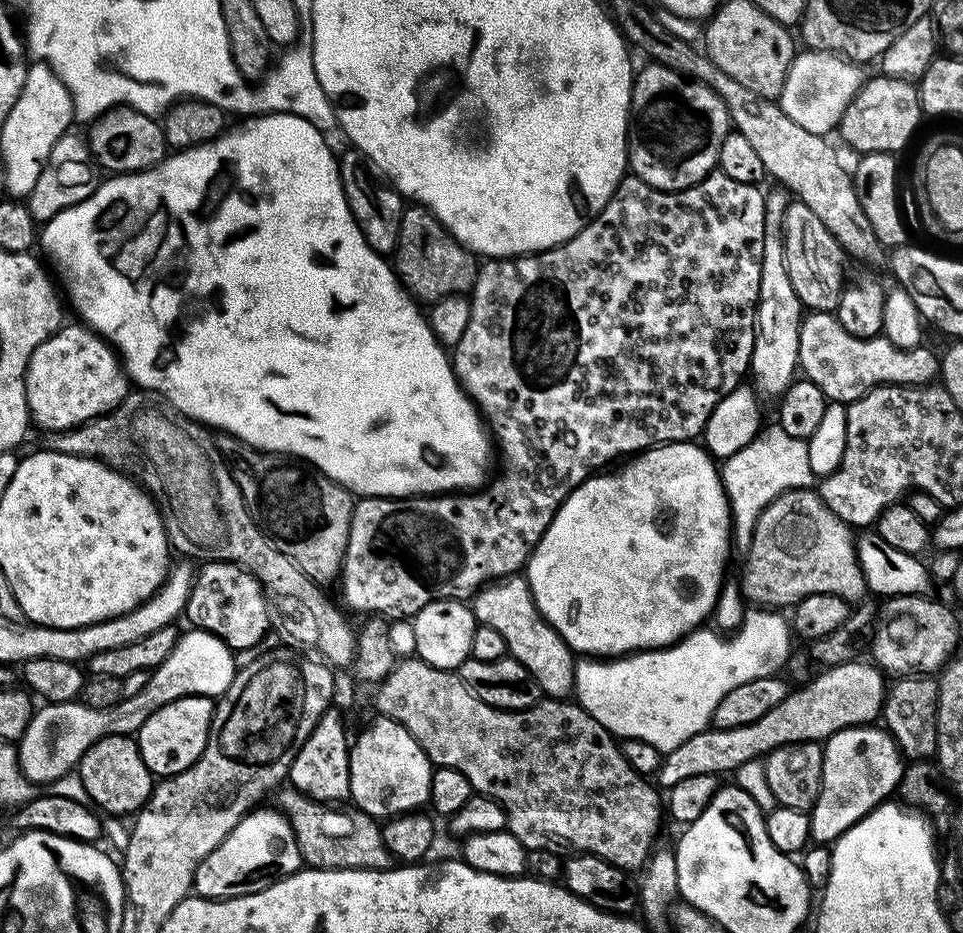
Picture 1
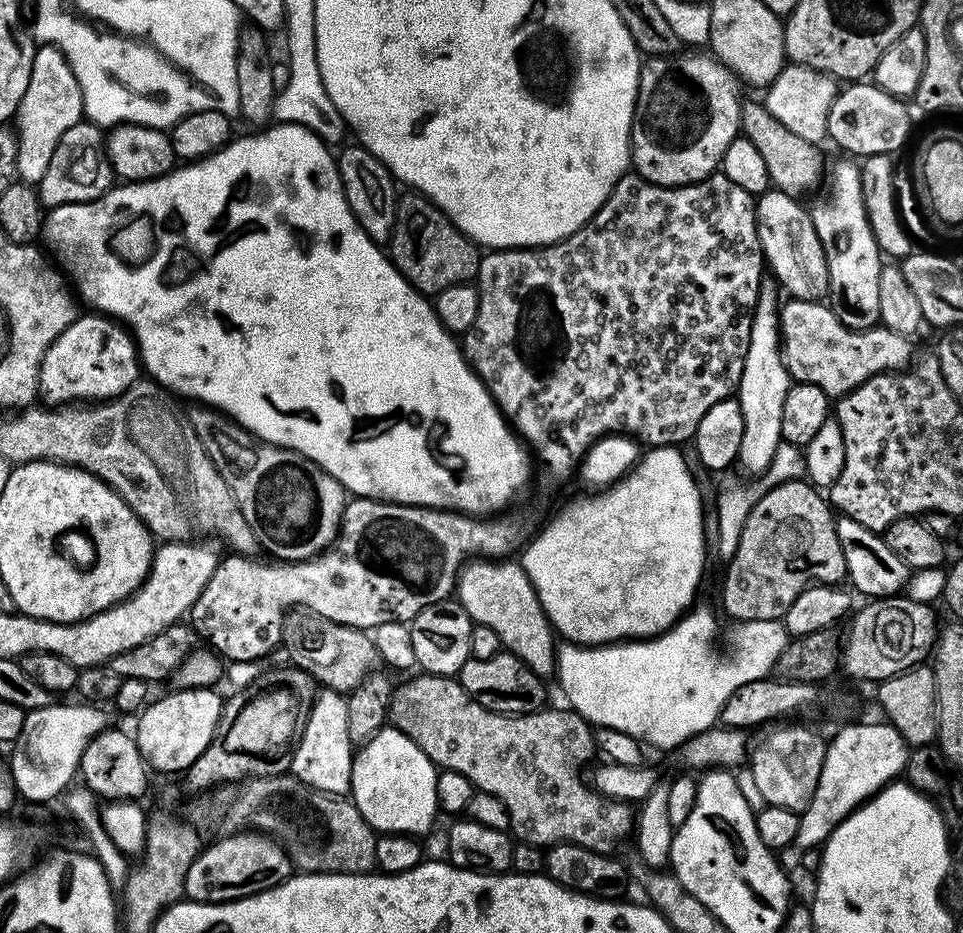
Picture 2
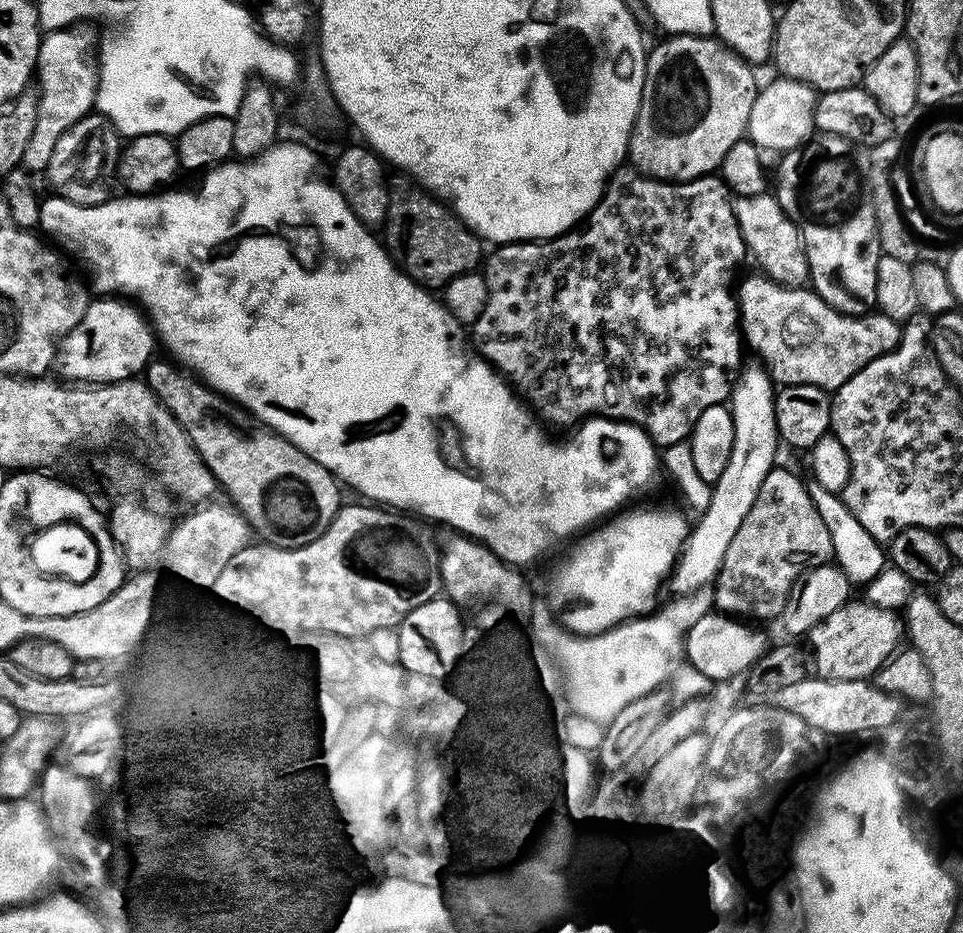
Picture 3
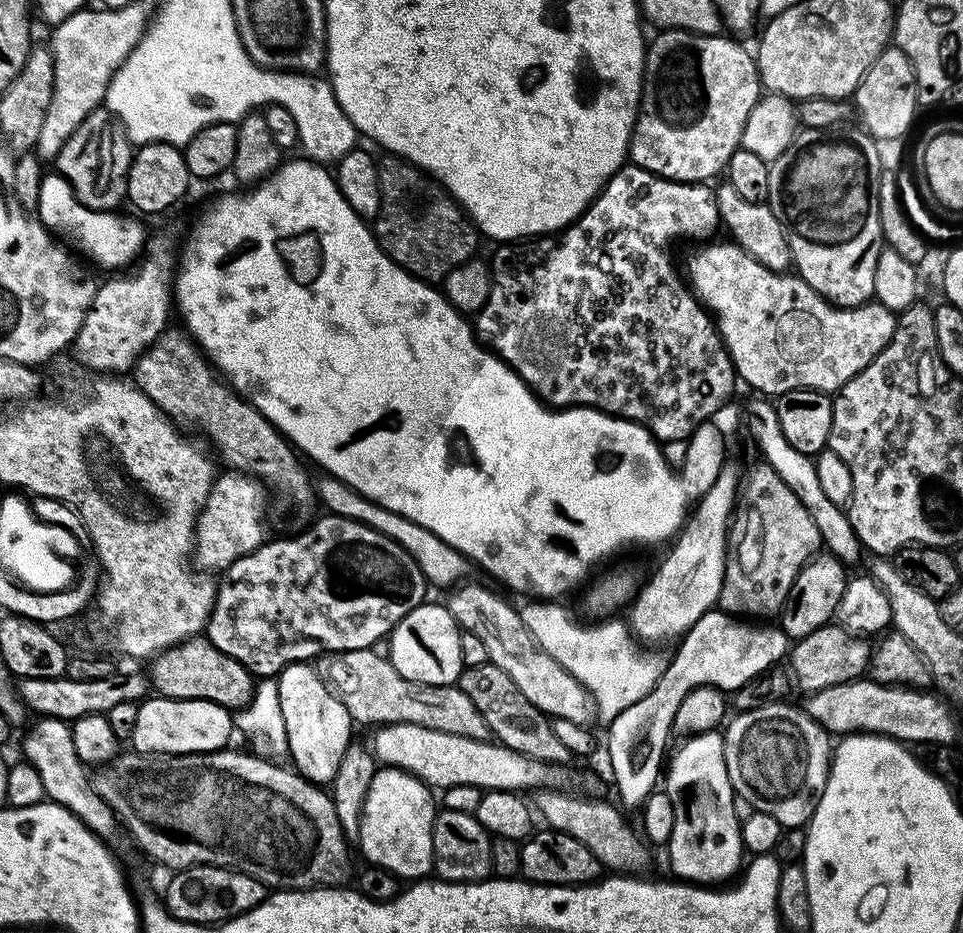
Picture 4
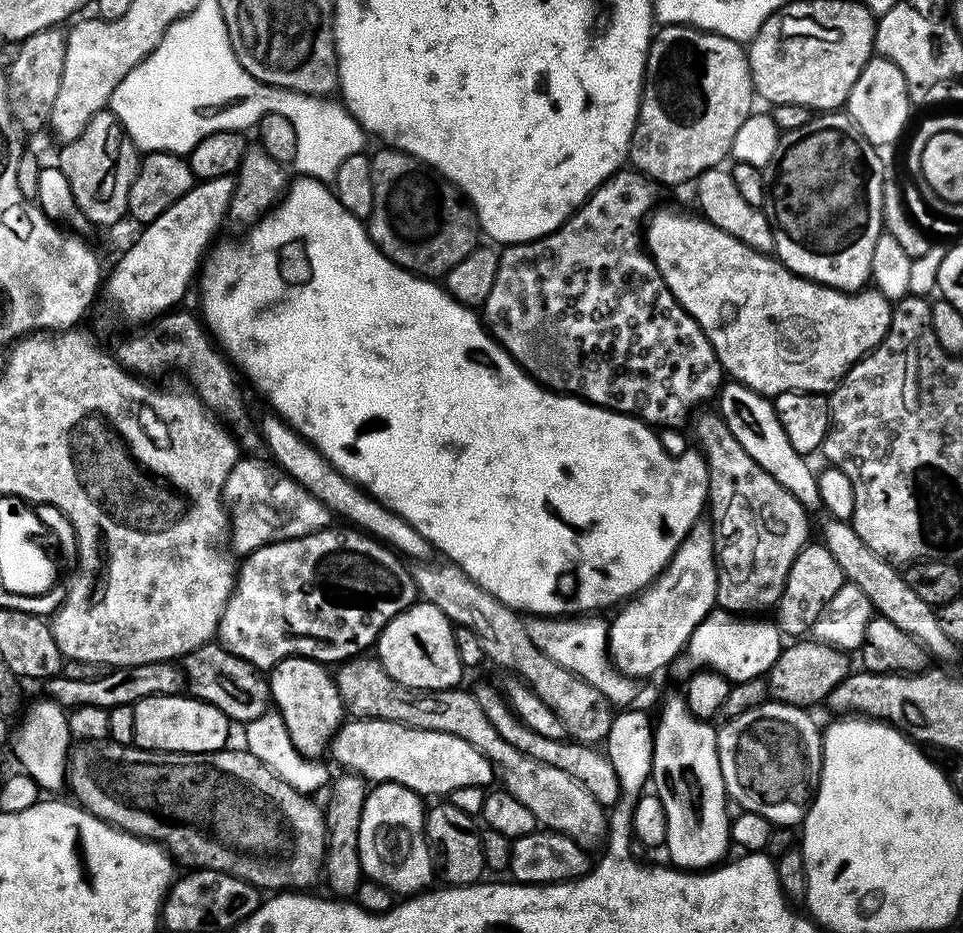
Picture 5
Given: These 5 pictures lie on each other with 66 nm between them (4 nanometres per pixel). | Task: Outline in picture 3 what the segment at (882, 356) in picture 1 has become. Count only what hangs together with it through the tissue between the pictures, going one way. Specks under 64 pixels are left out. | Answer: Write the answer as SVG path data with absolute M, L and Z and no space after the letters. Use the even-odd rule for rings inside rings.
M763 274L755 275L738 288L742 336L747 347L749 344L764 359L763 367L777 385L809 384L825 390L835 390L850 382L850 378L854 378L854 374L858 374L864 366L874 362L874 358L900 345L901 325L886 315L844 316L829 306L815 290L804 286L786 288Z

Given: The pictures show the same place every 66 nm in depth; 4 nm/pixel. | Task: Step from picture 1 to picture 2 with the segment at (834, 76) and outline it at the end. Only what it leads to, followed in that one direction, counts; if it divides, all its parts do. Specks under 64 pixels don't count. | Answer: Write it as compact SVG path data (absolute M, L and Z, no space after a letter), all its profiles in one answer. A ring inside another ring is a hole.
M789 63L778 74L773 84L767 85L768 100L766 107L786 130L794 130L798 138L806 138L806 142L814 145L821 143L828 135L828 115L830 106L836 100L838 84L827 72L819 72L804 64Z

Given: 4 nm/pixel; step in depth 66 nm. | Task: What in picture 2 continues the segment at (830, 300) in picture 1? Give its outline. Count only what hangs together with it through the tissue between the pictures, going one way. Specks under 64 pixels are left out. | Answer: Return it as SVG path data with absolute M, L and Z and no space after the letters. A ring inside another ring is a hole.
M769 190L756 200L756 225L760 235L760 245L764 251L764 259L777 285L784 288L794 300L823 301L829 295L828 263L822 242L814 230L811 211L800 205L801 201L795 196L779 190Z

